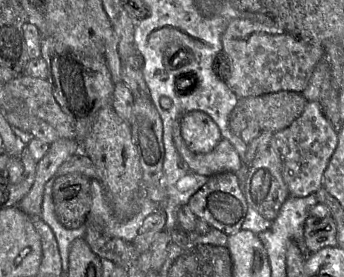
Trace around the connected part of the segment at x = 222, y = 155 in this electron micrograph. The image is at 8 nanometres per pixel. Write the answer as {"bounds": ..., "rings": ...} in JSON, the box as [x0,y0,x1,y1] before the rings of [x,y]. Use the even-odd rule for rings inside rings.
{"bounds":[173,118,243,177],"rings":[[[178,118],[173,123],[173,141],[179,155],[191,171],[211,177],[223,172],[237,173],[241,169],[243,162],[227,139],[221,139],[210,153],[204,155],[189,151],[181,136],[180,122],[181,118]]]}

